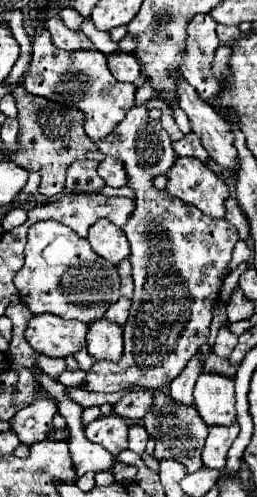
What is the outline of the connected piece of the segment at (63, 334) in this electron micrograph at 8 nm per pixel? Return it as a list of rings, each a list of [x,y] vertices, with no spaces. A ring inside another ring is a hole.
[[[33,315],[27,323],[25,339],[33,351],[49,357],[69,357],[85,347],[87,325],[81,321],[65,321],[57,315]]]

